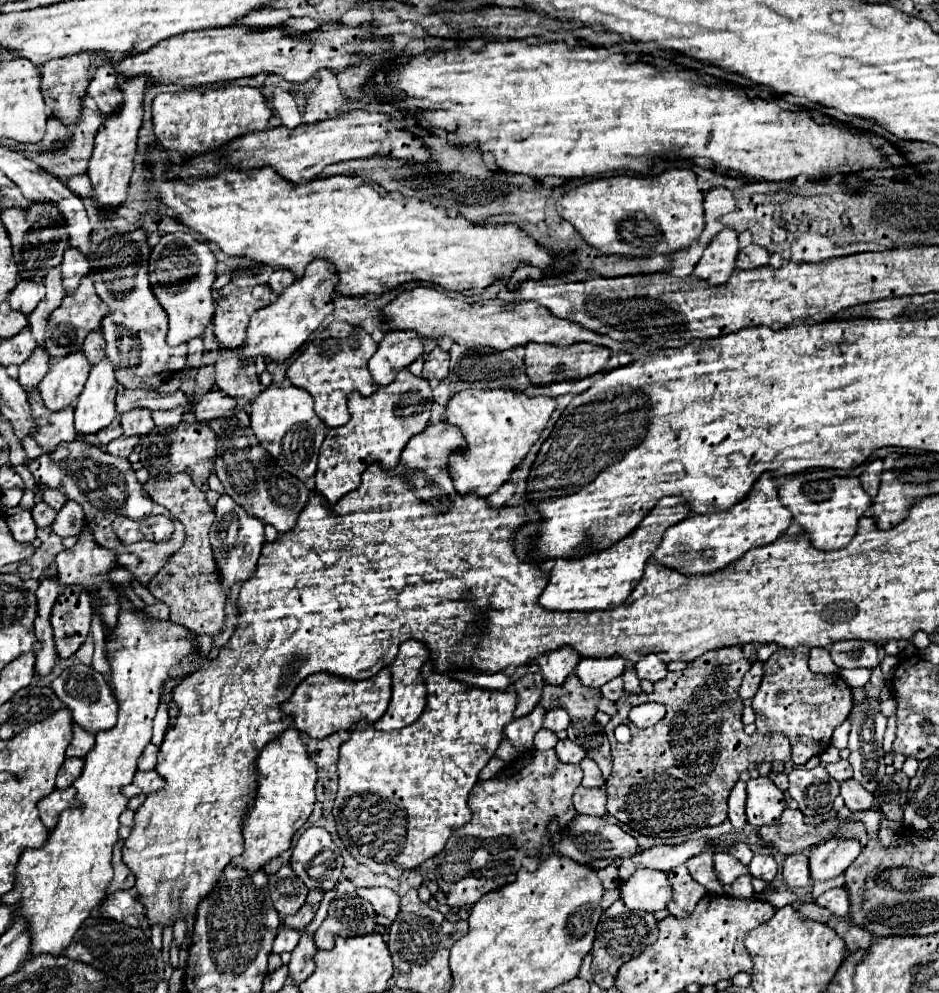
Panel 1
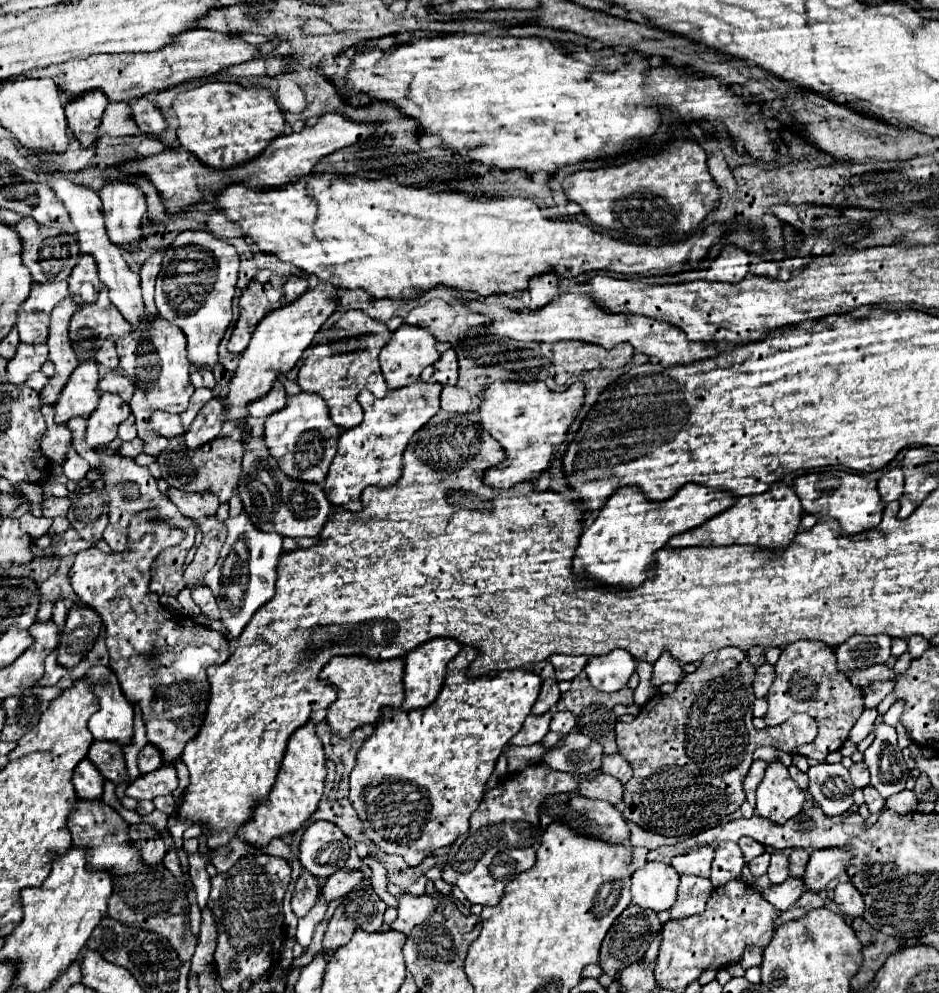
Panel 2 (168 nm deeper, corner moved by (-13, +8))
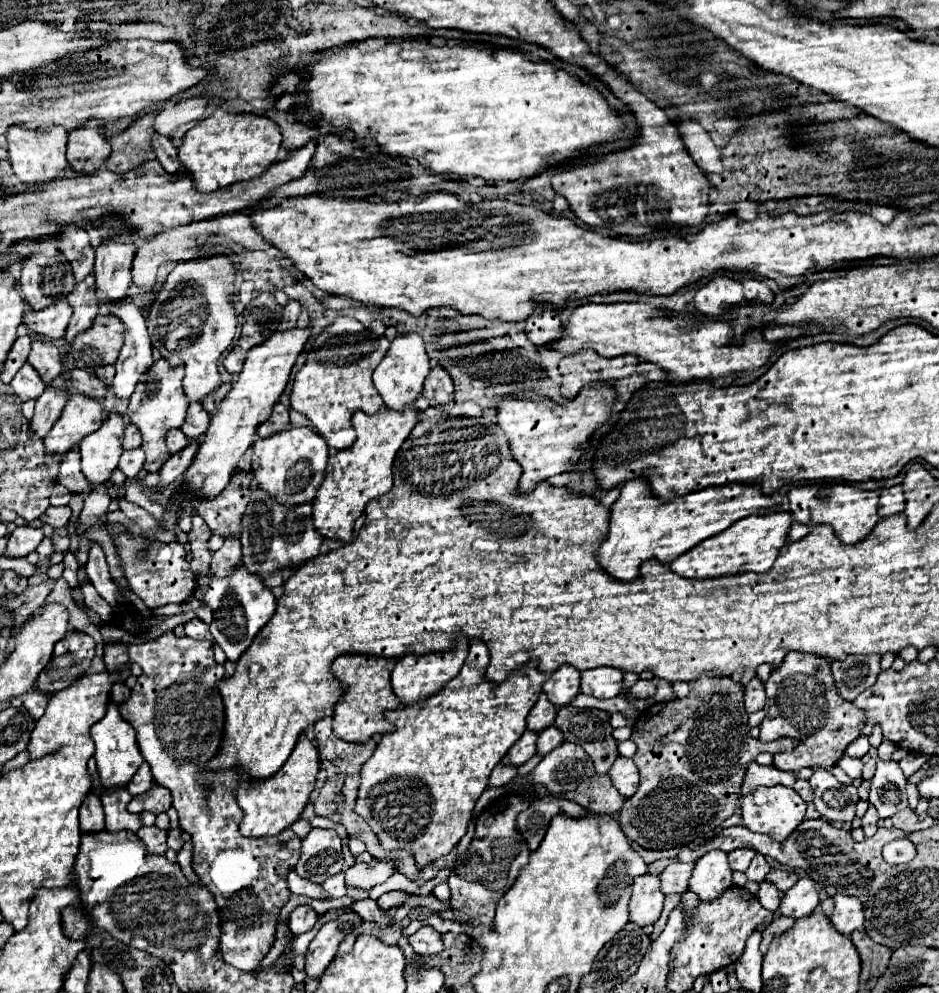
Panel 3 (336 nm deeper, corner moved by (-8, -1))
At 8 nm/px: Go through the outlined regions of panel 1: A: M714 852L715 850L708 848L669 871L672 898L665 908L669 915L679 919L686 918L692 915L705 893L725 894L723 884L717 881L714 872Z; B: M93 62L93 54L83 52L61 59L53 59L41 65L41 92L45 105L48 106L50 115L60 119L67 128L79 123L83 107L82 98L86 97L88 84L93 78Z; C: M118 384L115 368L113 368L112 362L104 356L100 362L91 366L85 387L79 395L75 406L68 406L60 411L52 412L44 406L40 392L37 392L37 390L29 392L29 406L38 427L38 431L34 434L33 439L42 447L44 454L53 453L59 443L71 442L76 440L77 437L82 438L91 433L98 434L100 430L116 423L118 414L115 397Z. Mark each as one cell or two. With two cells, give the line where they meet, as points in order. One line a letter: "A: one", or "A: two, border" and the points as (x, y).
A: two, border (685, 864), (684, 866), (689, 874), (707, 891)
B: one
C: two, border (75, 406), (73, 425), (78, 436)

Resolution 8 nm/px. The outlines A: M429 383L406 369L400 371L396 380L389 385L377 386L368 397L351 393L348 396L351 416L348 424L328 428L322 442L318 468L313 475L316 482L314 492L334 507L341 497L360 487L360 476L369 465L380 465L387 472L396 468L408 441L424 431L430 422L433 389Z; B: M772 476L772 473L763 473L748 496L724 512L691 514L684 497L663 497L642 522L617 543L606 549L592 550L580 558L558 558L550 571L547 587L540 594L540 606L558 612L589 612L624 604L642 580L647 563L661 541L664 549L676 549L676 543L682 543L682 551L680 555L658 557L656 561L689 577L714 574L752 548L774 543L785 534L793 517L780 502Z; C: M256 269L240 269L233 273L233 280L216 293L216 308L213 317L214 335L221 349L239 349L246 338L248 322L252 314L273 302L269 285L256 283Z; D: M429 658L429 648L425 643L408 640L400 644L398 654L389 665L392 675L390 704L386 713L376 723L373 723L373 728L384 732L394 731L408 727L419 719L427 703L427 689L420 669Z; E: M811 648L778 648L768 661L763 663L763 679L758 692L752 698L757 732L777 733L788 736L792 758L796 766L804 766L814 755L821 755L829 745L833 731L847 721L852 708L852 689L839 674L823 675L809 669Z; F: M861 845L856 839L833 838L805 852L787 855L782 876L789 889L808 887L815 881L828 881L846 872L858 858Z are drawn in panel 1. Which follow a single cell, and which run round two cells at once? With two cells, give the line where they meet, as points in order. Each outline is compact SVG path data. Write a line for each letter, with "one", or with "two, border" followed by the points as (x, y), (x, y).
A: one
B: two, border (691, 514), (670, 526), (663, 533), (662, 540)
C: one
D: one
E: one
F: two, border (806, 853), (809, 877), (813, 881)

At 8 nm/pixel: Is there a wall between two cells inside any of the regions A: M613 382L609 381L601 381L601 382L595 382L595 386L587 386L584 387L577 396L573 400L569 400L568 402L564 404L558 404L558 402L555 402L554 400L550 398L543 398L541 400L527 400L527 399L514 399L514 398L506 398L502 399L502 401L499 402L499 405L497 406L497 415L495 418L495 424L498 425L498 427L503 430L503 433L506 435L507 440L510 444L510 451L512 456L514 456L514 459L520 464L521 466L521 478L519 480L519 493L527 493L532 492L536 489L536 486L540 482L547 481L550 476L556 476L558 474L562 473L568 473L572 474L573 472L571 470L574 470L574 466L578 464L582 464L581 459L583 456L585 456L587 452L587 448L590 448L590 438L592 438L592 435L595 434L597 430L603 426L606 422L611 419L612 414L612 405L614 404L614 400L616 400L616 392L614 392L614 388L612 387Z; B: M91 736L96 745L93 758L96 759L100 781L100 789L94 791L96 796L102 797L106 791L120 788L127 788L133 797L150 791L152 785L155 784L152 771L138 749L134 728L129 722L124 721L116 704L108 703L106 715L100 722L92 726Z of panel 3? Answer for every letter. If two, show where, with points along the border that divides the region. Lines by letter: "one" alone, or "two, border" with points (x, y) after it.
A: one
B: two, border (145, 761), (131, 777), (127, 787)

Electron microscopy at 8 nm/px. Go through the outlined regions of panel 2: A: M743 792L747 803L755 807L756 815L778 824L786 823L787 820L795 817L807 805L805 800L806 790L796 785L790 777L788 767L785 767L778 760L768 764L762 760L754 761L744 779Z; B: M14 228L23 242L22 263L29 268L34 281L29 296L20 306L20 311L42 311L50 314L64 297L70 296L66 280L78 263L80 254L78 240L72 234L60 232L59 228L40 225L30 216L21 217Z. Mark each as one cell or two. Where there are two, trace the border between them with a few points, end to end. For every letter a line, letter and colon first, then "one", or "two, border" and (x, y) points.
A: two, border (768, 764), (755, 789), (755, 805)
B: two, border (65, 281), (49, 282), (34, 282)

